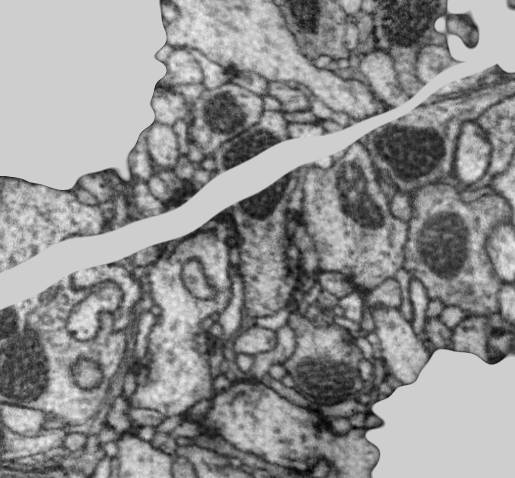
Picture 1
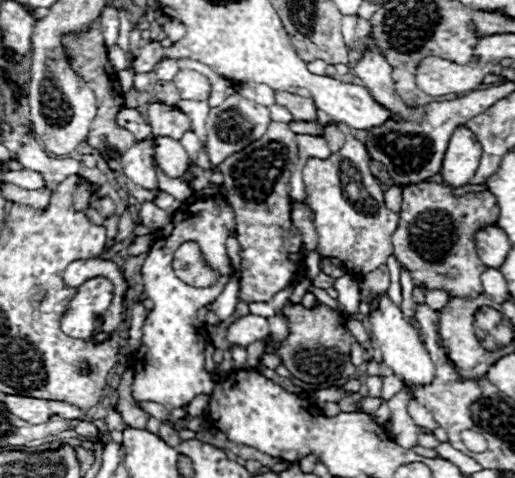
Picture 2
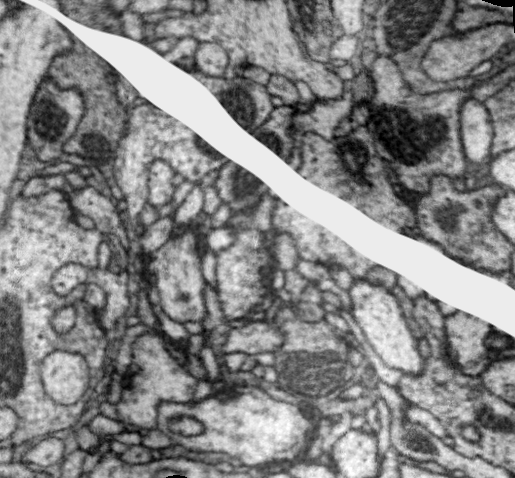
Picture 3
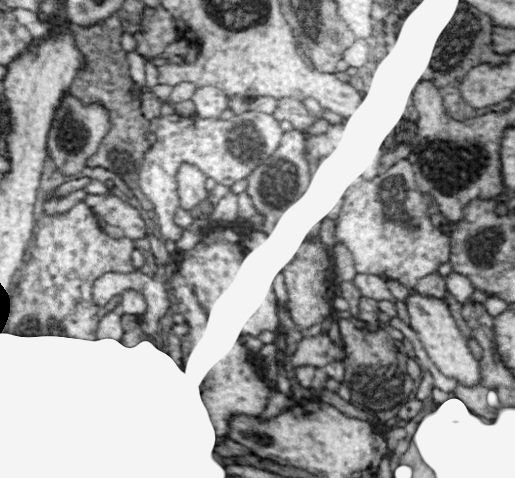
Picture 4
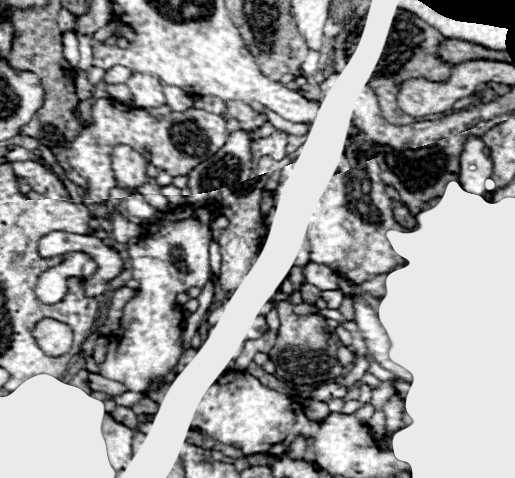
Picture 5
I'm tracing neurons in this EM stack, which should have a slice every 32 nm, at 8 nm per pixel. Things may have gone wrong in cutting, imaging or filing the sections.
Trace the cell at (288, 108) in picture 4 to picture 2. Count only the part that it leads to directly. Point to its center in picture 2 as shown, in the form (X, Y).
(302, 110)

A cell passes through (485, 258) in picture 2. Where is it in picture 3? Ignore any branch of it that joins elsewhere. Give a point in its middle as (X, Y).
(511, 218)

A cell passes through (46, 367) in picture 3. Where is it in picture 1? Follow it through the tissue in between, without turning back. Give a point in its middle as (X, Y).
(89, 374)

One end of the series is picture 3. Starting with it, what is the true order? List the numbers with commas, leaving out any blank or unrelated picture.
3, 4, 5, 1, 2

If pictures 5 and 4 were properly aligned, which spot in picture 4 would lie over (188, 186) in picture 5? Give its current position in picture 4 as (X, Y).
(245, 193)

